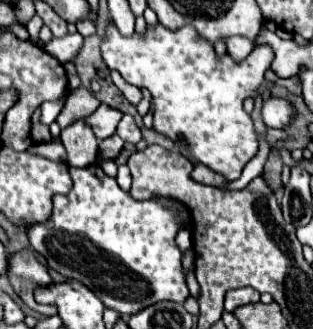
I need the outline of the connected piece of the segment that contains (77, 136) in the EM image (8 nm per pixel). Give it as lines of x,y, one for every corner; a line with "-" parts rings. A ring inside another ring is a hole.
84,118
76,120
60,134
60,140
67,151
67,160
70,166
92,166
96,164
96,150
98,142
92,138
92,130
84,126

